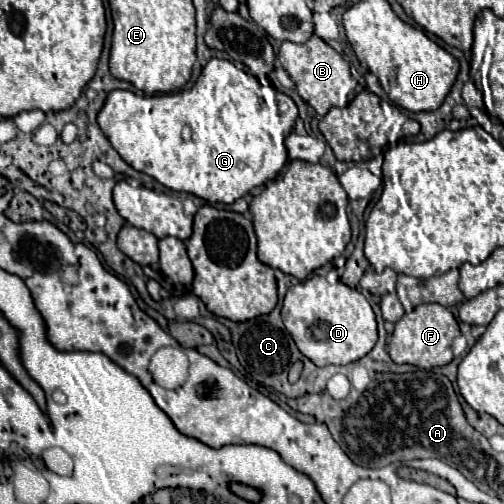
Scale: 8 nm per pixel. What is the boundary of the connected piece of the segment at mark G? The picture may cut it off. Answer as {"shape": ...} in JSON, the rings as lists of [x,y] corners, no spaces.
{"shape":[[[210,58],[202,74],[190,90],[138,96],[130,90],[114,90],[108,94],[102,110],[98,112],[98,124],[108,142],[138,172],[156,178],[170,190],[190,192],[210,204],[234,204],[246,196],[252,188],[272,180],[288,162],[284,146],[298,118],[295,102],[279,92],[271,84],[262,86],[256,76],[236,68],[230,60]]]}

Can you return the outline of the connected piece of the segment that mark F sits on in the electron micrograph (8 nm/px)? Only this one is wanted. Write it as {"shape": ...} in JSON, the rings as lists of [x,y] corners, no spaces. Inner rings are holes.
{"shape":[[[420,304],[412,312],[404,314],[394,328],[390,340],[390,358],[396,364],[412,364],[424,370],[446,366],[452,362],[452,340],[460,334],[454,314],[440,304]]]}

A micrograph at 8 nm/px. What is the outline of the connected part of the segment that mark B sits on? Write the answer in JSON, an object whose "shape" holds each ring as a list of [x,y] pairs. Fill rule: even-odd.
{"shape":[[[312,36],[308,42],[304,44],[294,44],[294,42],[282,42],[280,52],[278,52],[278,60],[282,62],[284,70],[290,74],[290,78],[296,84],[296,92],[320,114],[324,116],[330,108],[344,108],[344,100],[346,104],[356,96],[354,88],[356,88],[356,80],[350,74],[348,64],[344,62],[344,58],[332,48],[328,46],[320,36]]]}

